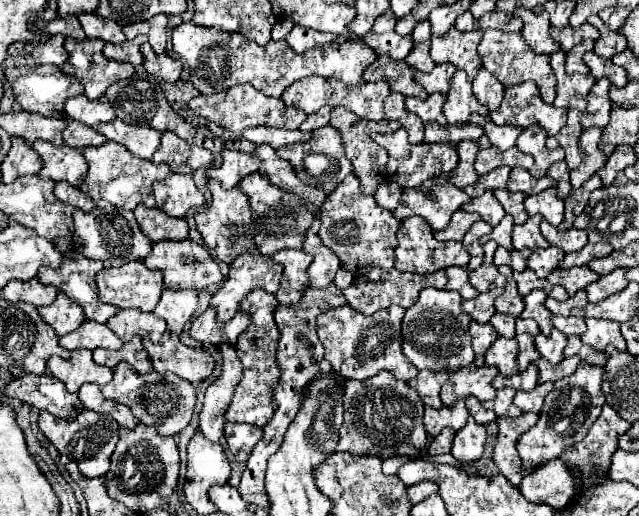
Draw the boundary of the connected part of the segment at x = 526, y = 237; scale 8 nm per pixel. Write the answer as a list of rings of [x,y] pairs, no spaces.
[[[539,214],[531,216],[525,224],[517,224],[513,228],[513,248],[521,250],[521,248],[549,248],[551,244],[541,236],[539,230],[539,222],[543,218],[539,218]]]

